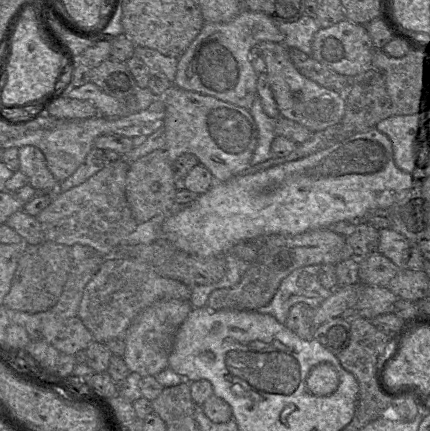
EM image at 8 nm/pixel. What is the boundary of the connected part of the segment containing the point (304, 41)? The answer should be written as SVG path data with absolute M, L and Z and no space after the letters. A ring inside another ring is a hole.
M303 16L294 23L275 25L284 34L284 44L287 48L297 48L307 55L312 55L313 39L321 28L316 18Z

